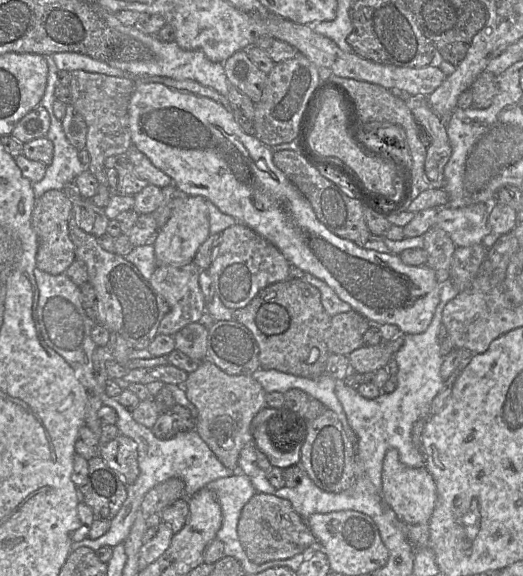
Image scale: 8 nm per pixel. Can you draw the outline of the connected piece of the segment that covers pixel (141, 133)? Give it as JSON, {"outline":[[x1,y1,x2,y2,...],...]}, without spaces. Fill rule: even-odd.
{"outline":[[137,83,129,104,132,143,152,164,173,179,173,184,188,196,202,196,222,213,234,217,274,245,290,262,331,287,353,311,376,324,392,324,405,334,420,334,430,325,440,302,441,284,434,270,406,265,400,256,365,249,336,236,316,217,306,197,275,166,273,152,256,136,246,134,232,112,220,103,189,91,180,91,162,83]]}

